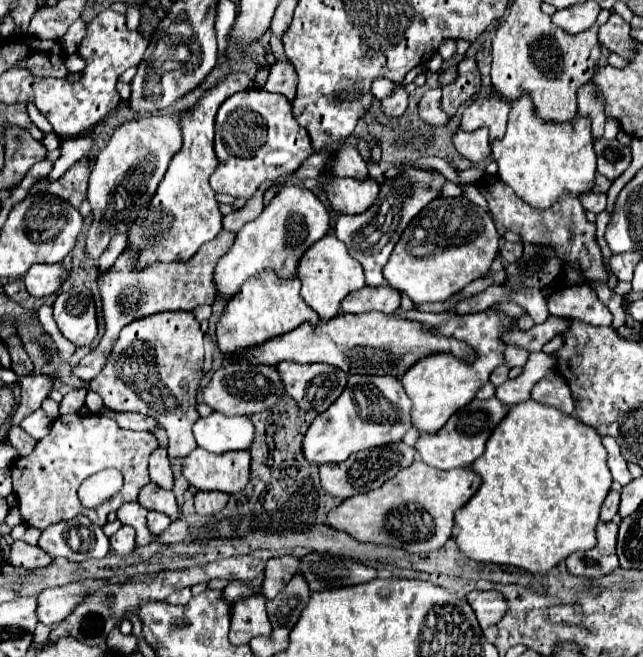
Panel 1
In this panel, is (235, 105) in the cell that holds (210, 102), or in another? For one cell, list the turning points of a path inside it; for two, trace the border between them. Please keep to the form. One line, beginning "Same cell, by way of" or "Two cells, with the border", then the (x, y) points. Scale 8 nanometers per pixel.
Two cells, with the border (210, 183), (210, 176), (216, 171), (219, 164), (214, 150), (215, 119), (218, 110), (221, 108), (223, 101), (227, 100), (227, 97), (256, 86)

